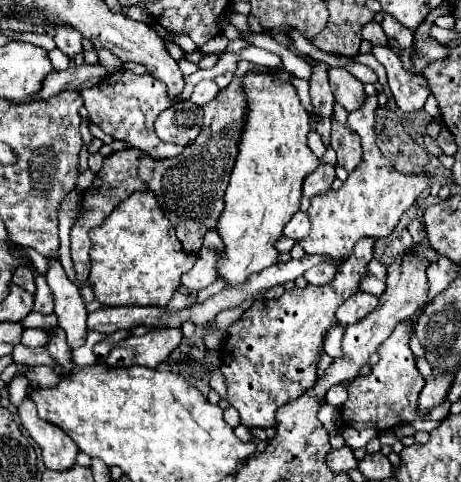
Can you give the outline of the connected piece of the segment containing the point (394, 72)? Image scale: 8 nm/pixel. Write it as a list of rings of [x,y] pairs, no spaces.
[[[371,47],[371,55],[387,69],[389,87],[397,107],[403,112],[423,109],[425,99],[429,97],[429,87],[423,75],[411,75],[403,71],[399,57],[389,47]]]

